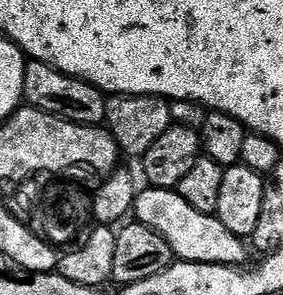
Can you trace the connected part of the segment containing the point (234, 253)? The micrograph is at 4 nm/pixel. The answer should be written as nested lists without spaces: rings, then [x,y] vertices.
[[[141,188],[136,194],[134,217],[146,227],[158,231],[162,239],[170,243],[173,254],[179,260],[238,266],[243,266],[249,260],[249,246],[242,238],[226,231],[226,227],[222,227],[213,214],[194,211],[194,207],[190,207],[190,203],[186,203],[186,199],[182,199],[182,195],[175,189]]]

